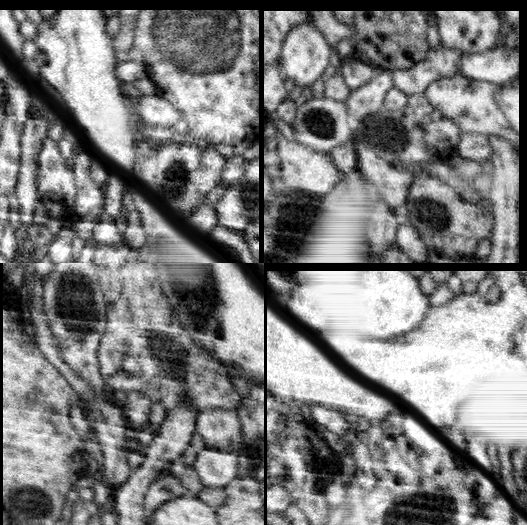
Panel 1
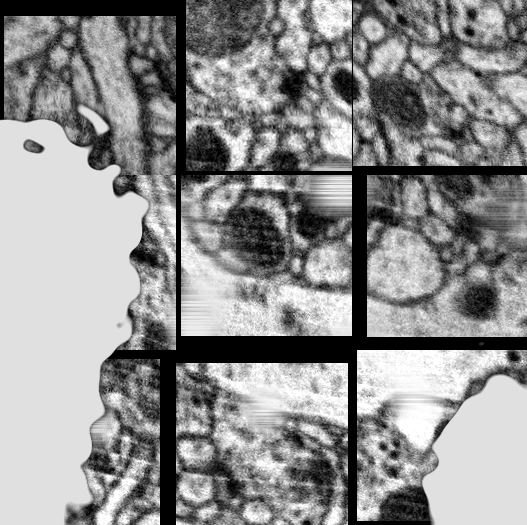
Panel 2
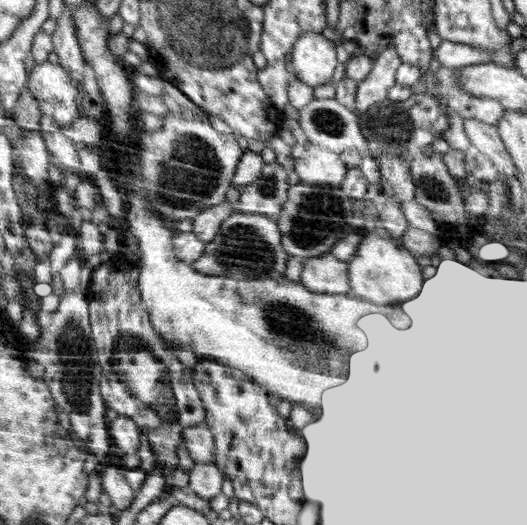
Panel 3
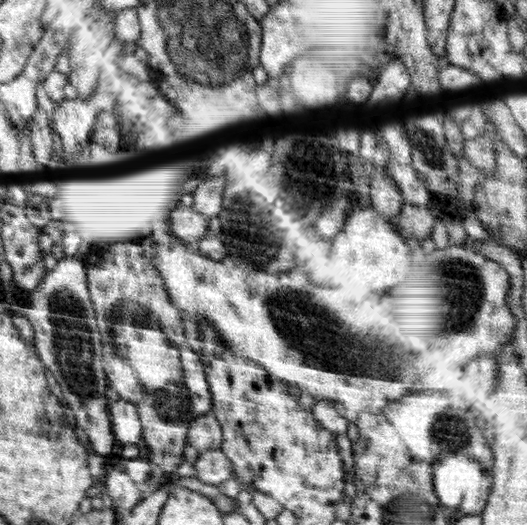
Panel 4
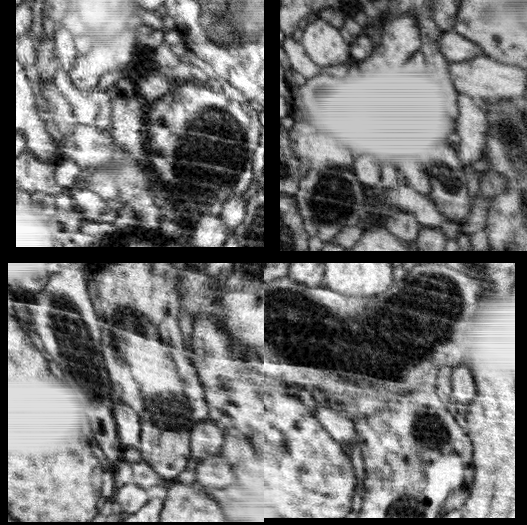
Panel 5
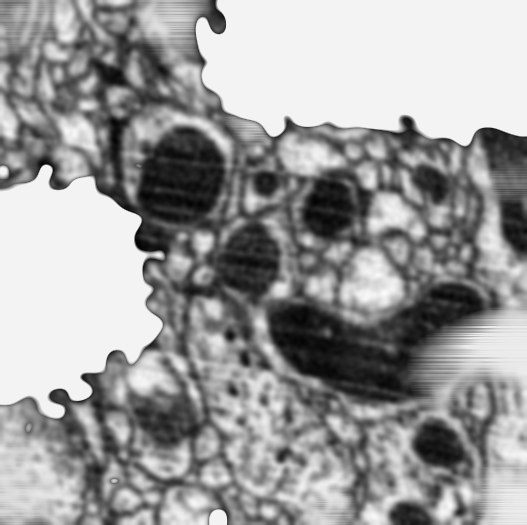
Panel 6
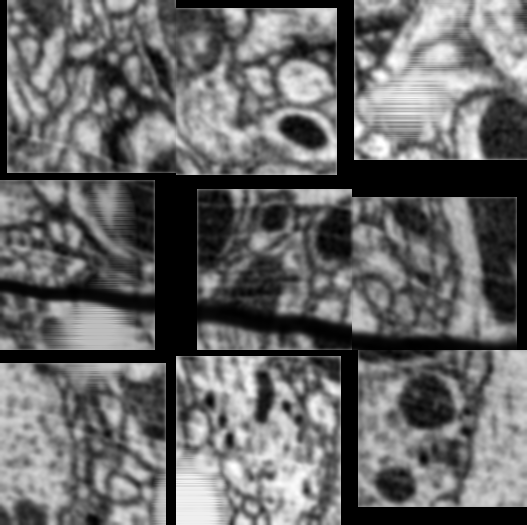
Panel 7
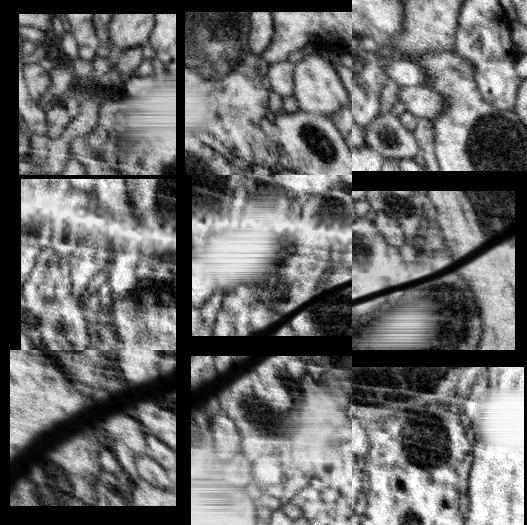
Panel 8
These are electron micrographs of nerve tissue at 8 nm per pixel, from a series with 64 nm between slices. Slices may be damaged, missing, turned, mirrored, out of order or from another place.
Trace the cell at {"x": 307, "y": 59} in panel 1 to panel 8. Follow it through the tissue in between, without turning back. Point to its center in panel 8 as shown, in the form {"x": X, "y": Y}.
{"x": 317, "y": 86}

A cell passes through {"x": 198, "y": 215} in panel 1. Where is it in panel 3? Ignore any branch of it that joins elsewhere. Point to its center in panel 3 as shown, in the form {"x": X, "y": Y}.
{"x": 206, "y": 225}

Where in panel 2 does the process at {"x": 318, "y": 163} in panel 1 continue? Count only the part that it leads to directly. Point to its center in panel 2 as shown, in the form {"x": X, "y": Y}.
{"x": 338, "y": 138}

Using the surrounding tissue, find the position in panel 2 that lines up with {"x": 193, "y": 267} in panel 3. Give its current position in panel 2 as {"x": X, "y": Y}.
{"x": 212, "y": 261}

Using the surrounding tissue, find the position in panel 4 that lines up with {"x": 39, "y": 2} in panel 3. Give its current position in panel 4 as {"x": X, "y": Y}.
{"x": 54, "y": 31}

